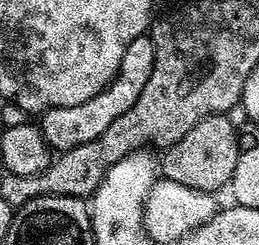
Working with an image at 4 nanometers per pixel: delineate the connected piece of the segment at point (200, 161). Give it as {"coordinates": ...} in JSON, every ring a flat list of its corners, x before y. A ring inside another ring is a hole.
{"coordinates":[[227,114,206,117,198,121,198,125,194,125,194,129,186,133,186,137,167,148,163,152,164,159,162,155,160,161,165,178,202,192,216,193,223,186,225,188,231,182,240,152,238,130,228,118]]}

